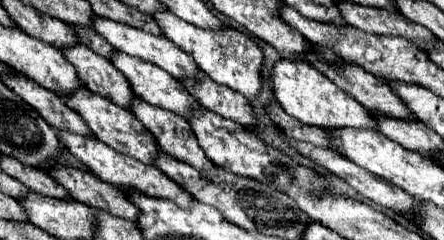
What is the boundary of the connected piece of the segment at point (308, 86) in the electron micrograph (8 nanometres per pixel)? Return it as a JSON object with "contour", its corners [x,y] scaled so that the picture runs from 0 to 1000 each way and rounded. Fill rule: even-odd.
{"contour":[[[631,246],[608,296],[608,346],[631,446],[689,521],[712,529],[829,529],[838,538],[838,488],[802,413],[761,371],[739,321],[698,279],[680,246]]]}

